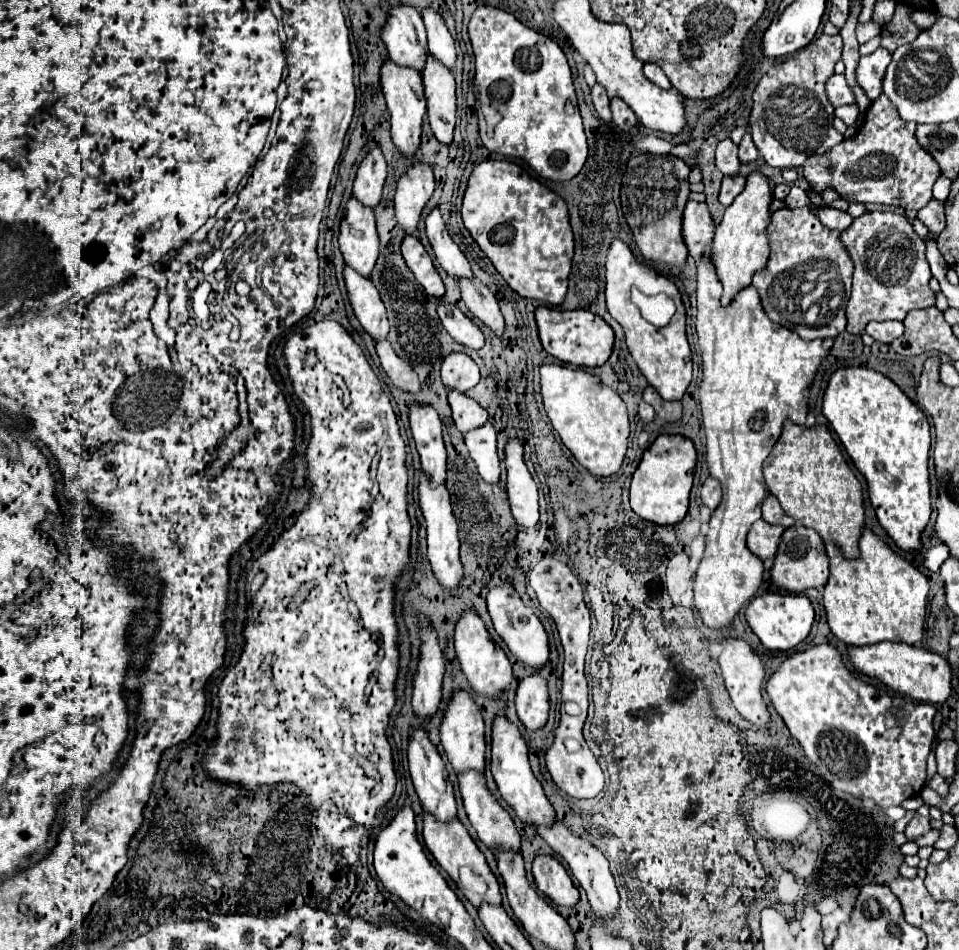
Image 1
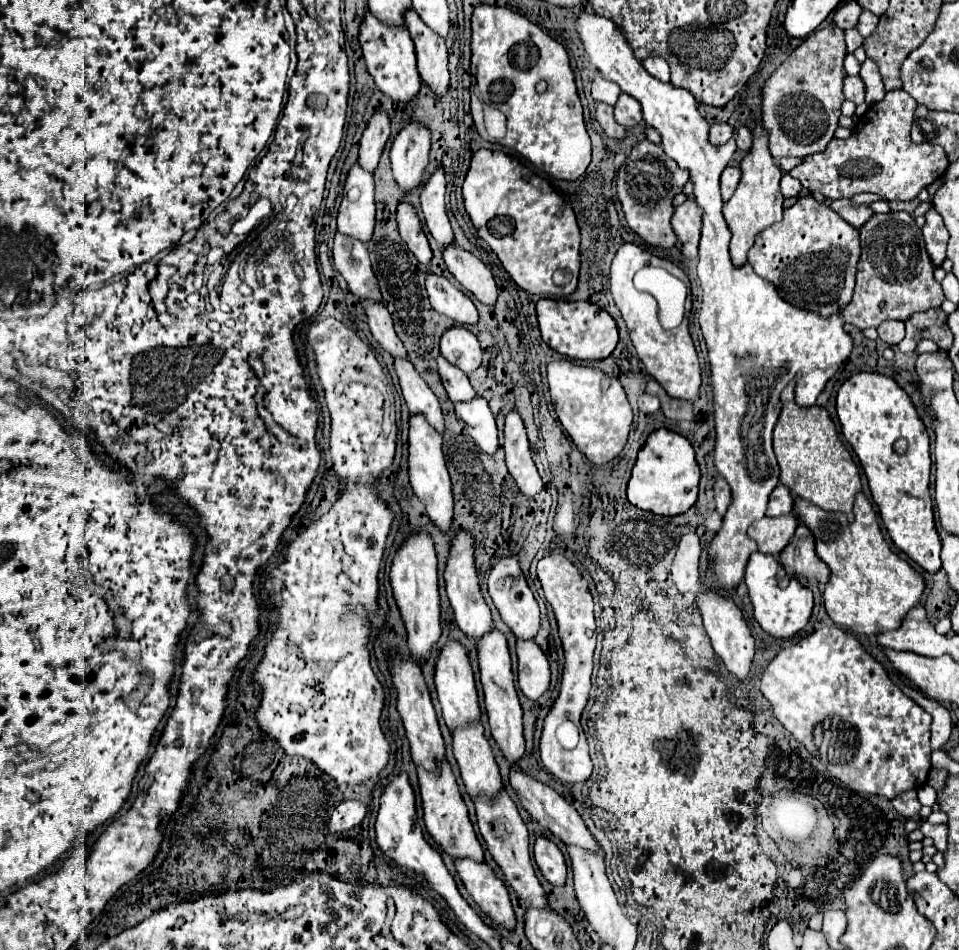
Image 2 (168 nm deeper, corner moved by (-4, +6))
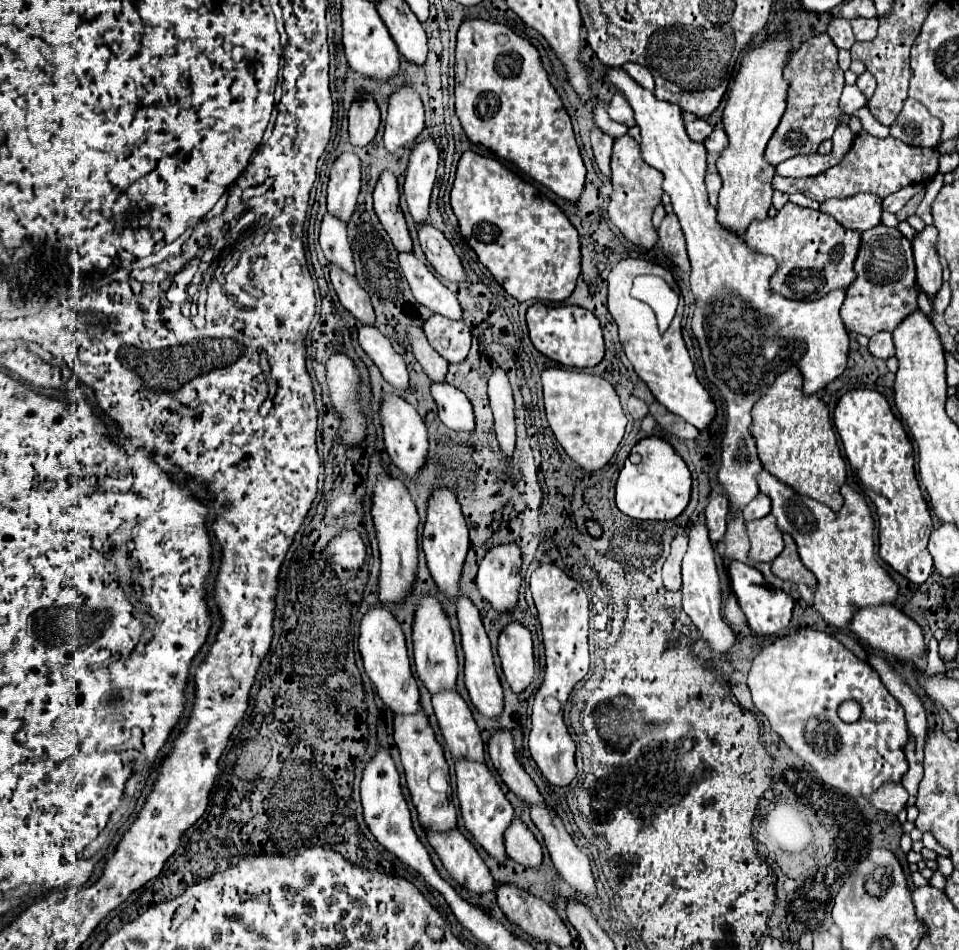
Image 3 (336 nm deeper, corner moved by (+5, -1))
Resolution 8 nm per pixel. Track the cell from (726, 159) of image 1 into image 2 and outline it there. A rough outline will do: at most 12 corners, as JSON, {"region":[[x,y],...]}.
{"region":[[714,122],[710,142],[724,144],[732,138],[732,126]]}

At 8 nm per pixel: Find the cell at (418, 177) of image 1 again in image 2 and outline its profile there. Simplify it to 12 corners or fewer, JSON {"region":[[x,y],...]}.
{"region":[[410,120],[394,136],[390,162],[402,192],[422,184],[430,130]]}

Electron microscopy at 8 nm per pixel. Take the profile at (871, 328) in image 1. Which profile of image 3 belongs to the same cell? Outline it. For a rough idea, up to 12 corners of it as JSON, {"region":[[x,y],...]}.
{"region":[[889,331],[869,339],[869,351],[879,359],[889,359],[893,335]]}

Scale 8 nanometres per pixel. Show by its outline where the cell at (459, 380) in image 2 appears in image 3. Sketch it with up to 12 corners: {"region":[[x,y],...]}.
{"region":[[419,327],[407,329],[413,353],[433,383],[445,383],[449,363]]}

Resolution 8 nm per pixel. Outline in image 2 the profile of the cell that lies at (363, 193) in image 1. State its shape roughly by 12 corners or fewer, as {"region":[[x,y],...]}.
{"region":[[376,110],[360,140],[360,164],[374,172],[390,136],[390,118]]}

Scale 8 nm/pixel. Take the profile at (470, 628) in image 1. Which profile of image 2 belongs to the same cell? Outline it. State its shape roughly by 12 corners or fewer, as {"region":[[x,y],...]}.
{"region":[[474,538],[450,542],[444,582],[456,624],[472,642],[492,628]]}

